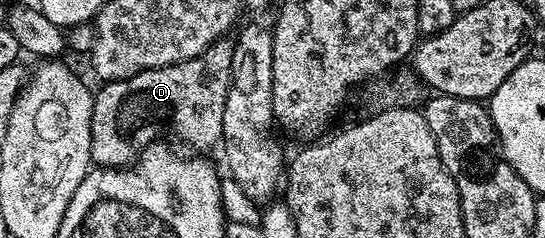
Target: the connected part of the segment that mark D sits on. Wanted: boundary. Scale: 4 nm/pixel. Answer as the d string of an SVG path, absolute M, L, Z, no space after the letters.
M220 38L214 40L208 48L205 49L199 56L194 56L188 60L182 60L176 64L170 64L164 68L150 68L141 74L133 74L124 80L109 80L102 85L103 89L100 92L94 93L95 101L93 102L93 118L91 119L91 158L92 161L100 168L122 168L130 166L139 158L139 153L144 148L150 148L162 136L176 136L179 140L184 140L187 144L192 144L192 149L203 150L199 148L211 148L220 143L223 138L223 119L225 118L225 98L229 94L229 82L233 74L233 50L235 49L235 41L231 38Z

